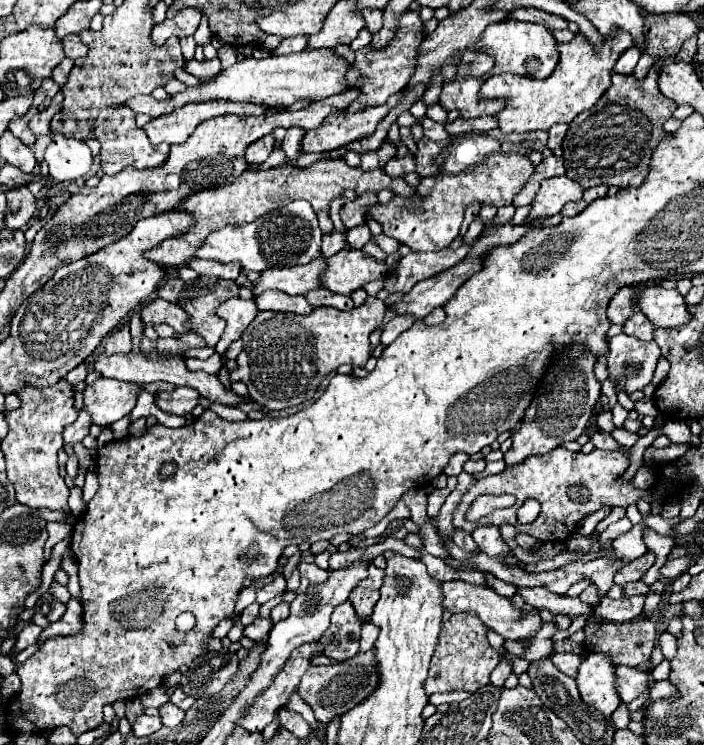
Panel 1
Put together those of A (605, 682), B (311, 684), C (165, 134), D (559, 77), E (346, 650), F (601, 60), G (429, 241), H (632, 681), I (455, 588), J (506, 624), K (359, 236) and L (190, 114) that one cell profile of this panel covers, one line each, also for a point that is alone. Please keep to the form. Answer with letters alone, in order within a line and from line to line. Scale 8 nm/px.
A
B
C L
D F
E
G
H
I J
K

